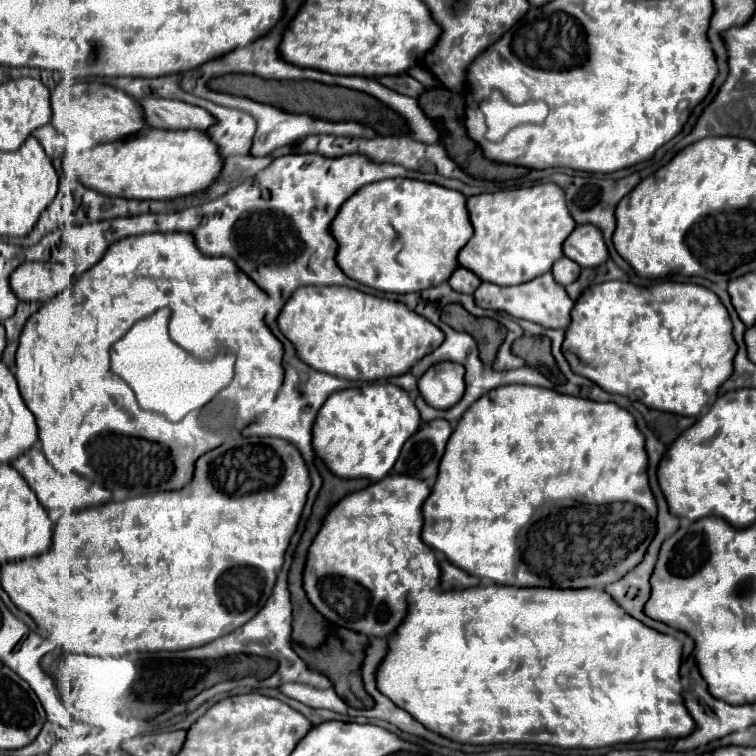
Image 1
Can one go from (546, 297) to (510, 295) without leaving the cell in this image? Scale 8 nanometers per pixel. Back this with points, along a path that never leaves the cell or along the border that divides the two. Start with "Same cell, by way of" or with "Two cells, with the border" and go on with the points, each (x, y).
Same cell, by way of (526, 306)

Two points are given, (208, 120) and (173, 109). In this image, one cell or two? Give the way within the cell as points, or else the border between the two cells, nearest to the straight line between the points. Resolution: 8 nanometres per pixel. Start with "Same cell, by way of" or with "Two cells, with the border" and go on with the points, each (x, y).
Same cell, by way of (190, 112)

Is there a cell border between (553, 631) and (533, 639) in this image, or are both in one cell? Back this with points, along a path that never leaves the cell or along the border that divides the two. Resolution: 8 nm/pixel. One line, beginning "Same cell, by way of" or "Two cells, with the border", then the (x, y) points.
Same cell, by way of (543, 639)

